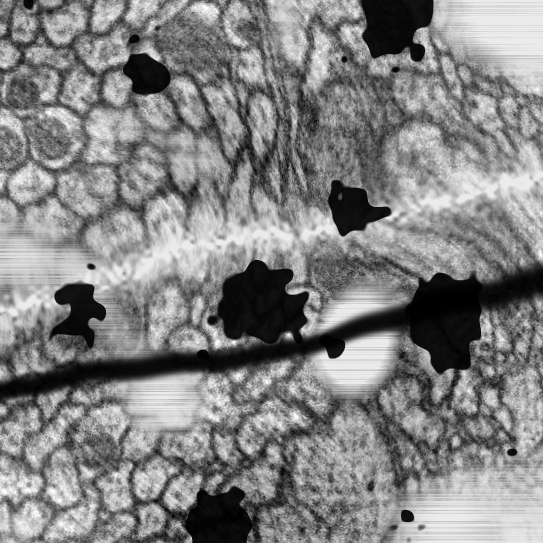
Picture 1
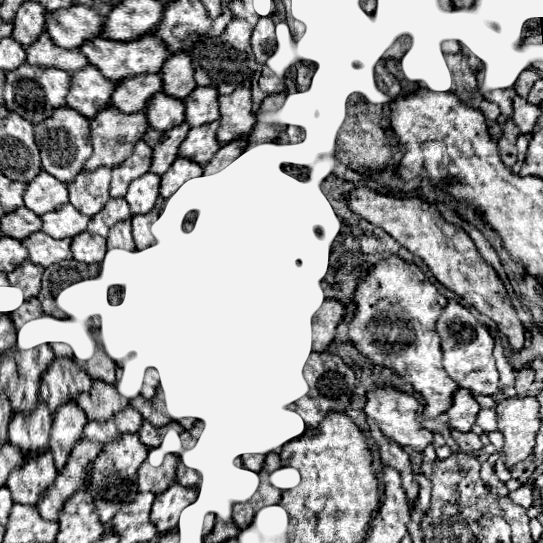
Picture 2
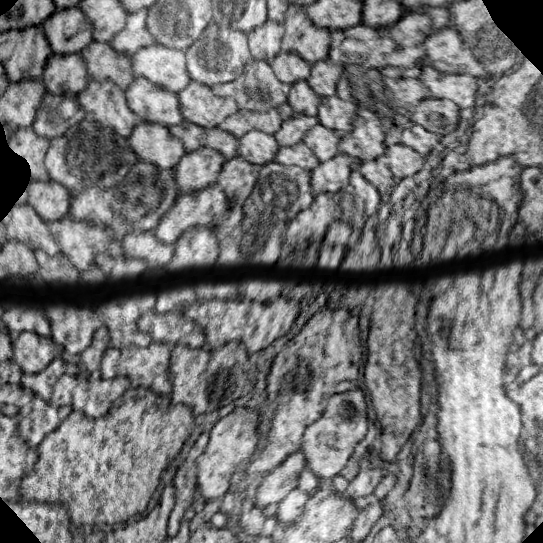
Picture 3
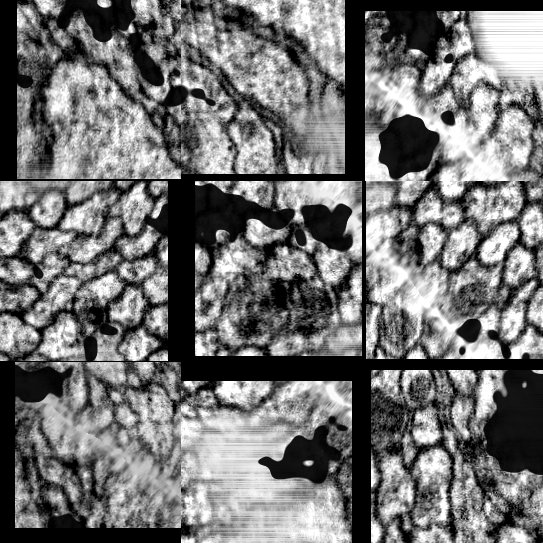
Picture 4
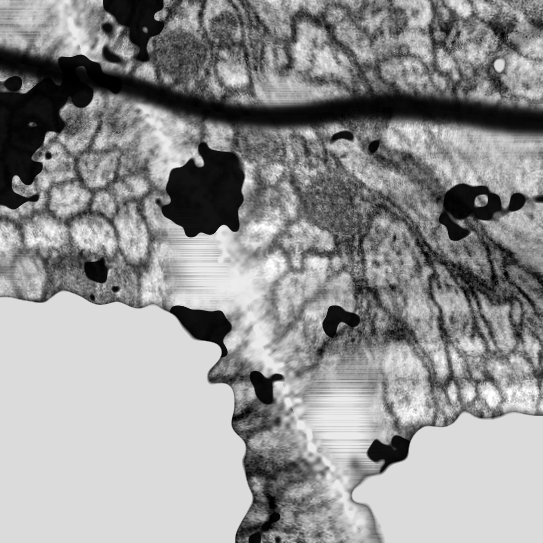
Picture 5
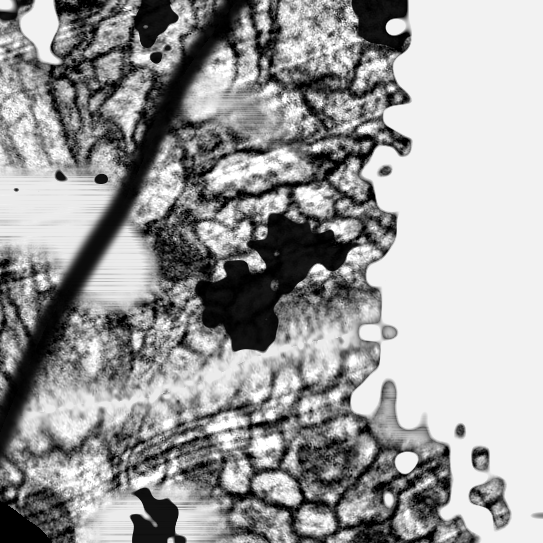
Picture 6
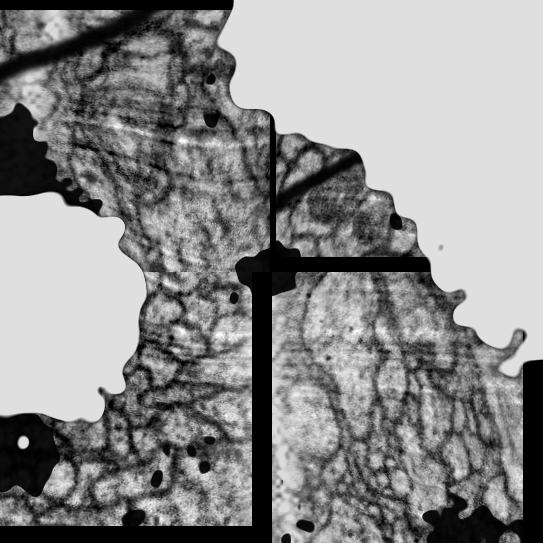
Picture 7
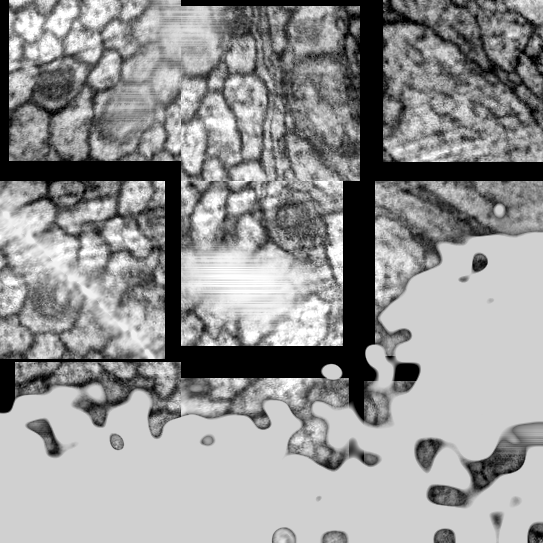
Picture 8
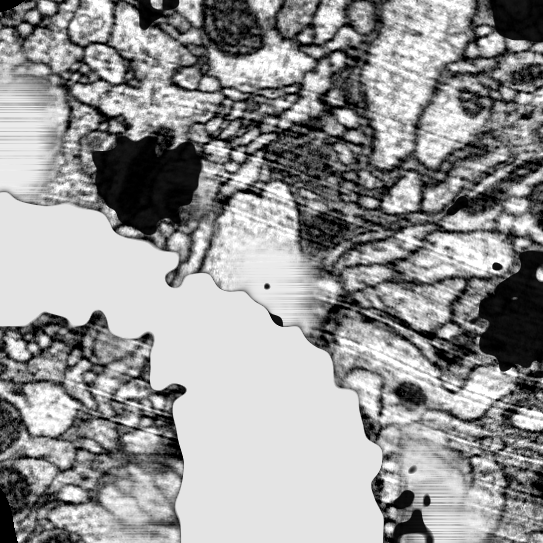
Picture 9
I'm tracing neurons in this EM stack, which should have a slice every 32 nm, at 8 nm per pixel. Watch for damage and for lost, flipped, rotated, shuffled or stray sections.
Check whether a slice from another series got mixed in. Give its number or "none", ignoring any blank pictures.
9

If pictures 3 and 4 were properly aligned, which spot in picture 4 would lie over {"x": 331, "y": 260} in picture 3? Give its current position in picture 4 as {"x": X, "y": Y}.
{"x": 458, "y": 25}

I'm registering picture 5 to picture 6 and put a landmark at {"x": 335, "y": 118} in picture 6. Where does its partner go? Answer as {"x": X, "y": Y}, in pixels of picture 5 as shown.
{"x": 276, "y": 444}

